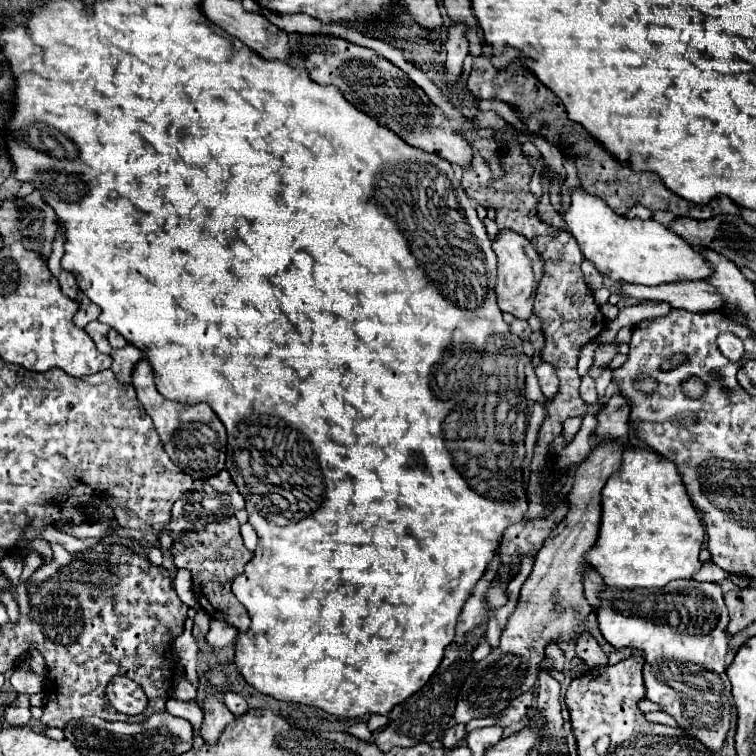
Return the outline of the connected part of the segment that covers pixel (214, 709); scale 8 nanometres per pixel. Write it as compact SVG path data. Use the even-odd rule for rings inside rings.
M208 696L204 700L204 724L202 724L202 738L206 744L216 744L222 730L236 720L236 716L232 712L228 712L228 708L224 706L222 700L218 700L216 696Z

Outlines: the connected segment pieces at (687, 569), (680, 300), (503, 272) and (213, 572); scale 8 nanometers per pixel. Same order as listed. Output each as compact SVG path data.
M626 448L624 452L624 458L622 458L622 466L616 474L610 476L610 480L606 482L604 490L602 490L602 524L600 524L600 536L598 536L598 542L594 546L594 550L590 550L586 554L586 560L598 570L598 574L604 578L606 586L614 586L614 588L664 588L666 584L670 584L672 580L680 580L680 578L692 578L698 570L700 570L700 548L702 548L702 540L706 536L706 530L704 530L704 524L698 516L698 512L694 510L692 502L690 502L690 496L686 492L686 486L682 482L682 476L678 474L676 470L676 464L670 462L668 458L660 456L658 452L654 450L646 450L646 448Z
M706 280L694 282L672 282L660 286L636 286L630 282L616 282L614 284L620 294L638 298L638 300L652 300L652 302L668 302L672 308L684 308L688 312L708 312L716 310L716 292Z
M502 228L496 238L492 240L492 248L498 256L498 282L496 282L496 292L498 292L498 300L500 300L500 308L504 312L514 314L516 318L524 318L528 320L532 314L532 306L534 306L534 294L542 276L542 260L538 256L538 252L532 248L532 244L508 230Z
M232 516L228 522L210 522L200 532L188 532L188 536L182 536L172 544L170 552L174 554L176 568L190 570L194 594L204 612L216 620L232 624L238 632L246 632L250 626L248 612L230 590L232 580L244 572L246 562L252 558L252 552L242 544L238 520Z

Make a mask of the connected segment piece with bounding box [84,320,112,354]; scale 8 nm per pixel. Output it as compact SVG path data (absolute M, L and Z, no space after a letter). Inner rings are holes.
M94 320L94 322L90 322L84 330L90 334L90 338L94 340L96 348L98 348L100 352L104 352L104 354L110 354L110 352L112 352L110 344L108 344L108 338L106 338L106 334L108 334L108 330L110 330L108 324L102 324L102 322Z

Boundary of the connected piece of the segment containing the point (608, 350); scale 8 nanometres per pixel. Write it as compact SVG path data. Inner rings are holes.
M618 342L614 344L600 344L596 348L596 356L594 356L594 366L592 366L592 376L596 376L596 370L598 368L608 368L608 364L612 362L612 358L618 354Z

